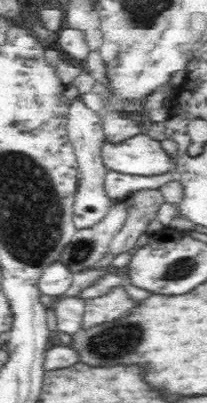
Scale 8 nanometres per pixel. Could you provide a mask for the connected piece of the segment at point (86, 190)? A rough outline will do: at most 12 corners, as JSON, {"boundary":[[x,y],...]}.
{"boundary":[[80,98],[65,130],[76,156],[72,222],[96,226],[115,203],[101,113]]}

